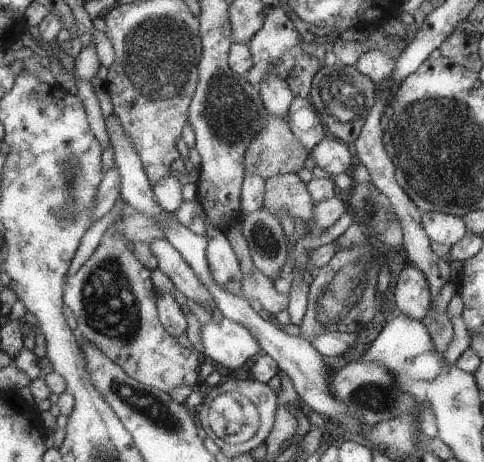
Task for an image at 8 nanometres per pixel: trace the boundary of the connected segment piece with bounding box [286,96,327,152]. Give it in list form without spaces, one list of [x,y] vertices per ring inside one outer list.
[[[295,96],[290,104],[286,122],[294,136],[309,152],[327,137],[320,116],[309,99]]]

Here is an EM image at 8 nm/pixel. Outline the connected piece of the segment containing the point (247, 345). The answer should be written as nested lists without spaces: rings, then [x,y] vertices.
[[[214,314],[208,324],[201,326],[200,337],[206,357],[230,370],[262,352],[250,330],[220,314]]]

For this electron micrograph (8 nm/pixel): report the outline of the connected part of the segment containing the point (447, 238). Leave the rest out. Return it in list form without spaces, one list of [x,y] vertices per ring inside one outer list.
[[[426,212],[422,216],[421,224],[430,241],[436,241],[449,247],[459,242],[467,232],[462,217],[445,213]]]

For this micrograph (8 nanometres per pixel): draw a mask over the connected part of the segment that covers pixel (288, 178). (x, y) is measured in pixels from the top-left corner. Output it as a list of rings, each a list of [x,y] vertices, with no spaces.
[[[297,173],[272,176],[265,181],[265,198],[263,207],[276,215],[288,212],[292,218],[300,218],[310,228],[314,218],[316,202],[310,197],[307,184]]]

